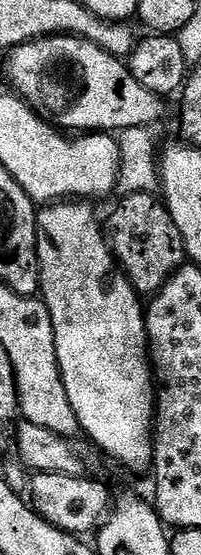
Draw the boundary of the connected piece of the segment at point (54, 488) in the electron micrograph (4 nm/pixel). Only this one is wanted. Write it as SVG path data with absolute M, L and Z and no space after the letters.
M33 473L28 480L29 503L39 516L60 531L79 538L85 537L85 532L93 533L105 521L112 508L109 490L98 481L90 479L89 475Z

